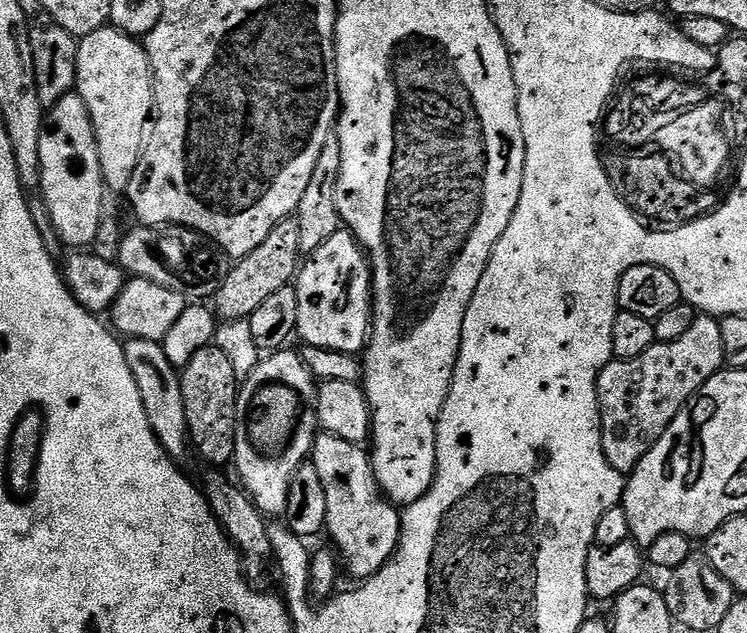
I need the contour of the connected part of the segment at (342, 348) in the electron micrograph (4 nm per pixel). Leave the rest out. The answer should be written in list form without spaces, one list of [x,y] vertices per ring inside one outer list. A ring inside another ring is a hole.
[[[341,230],[334,234],[334,238],[326,238],[326,242],[322,242],[322,246],[318,246],[318,250],[314,250],[301,263],[294,287],[298,294],[296,336],[304,339],[305,345],[353,354],[363,353],[372,331],[372,265],[351,232]]]

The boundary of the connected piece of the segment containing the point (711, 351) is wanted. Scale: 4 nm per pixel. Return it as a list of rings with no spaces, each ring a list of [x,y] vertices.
[[[703,314],[697,315],[694,326],[690,326],[690,330],[674,342],[652,344],[646,354],[638,354],[638,358],[633,360],[612,359],[601,370],[596,387],[600,403],[600,429],[604,432],[602,446],[610,466],[625,474],[632,473],[638,462],[642,462],[642,458],[646,458],[646,454],[656,445],[658,438],[666,434],[670,422],[674,422],[680,411],[696,397],[698,390],[702,390],[714,374],[721,372],[725,367],[724,360],[726,353],[722,346],[720,321],[715,316]]]

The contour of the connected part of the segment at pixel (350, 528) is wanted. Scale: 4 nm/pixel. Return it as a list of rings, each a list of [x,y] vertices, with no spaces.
[[[321,431],[312,447],[310,463],[318,472],[326,495],[327,535],[338,546],[349,572],[358,580],[368,579],[382,570],[400,547],[401,513],[380,491],[369,453],[361,445]]]

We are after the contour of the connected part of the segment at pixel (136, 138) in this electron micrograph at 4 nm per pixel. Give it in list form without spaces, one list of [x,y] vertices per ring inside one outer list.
[[[111,26],[83,37],[78,44],[74,91],[83,98],[92,115],[105,189],[109,193],[127,193],[154,116],[152,63],[143,43]]]

